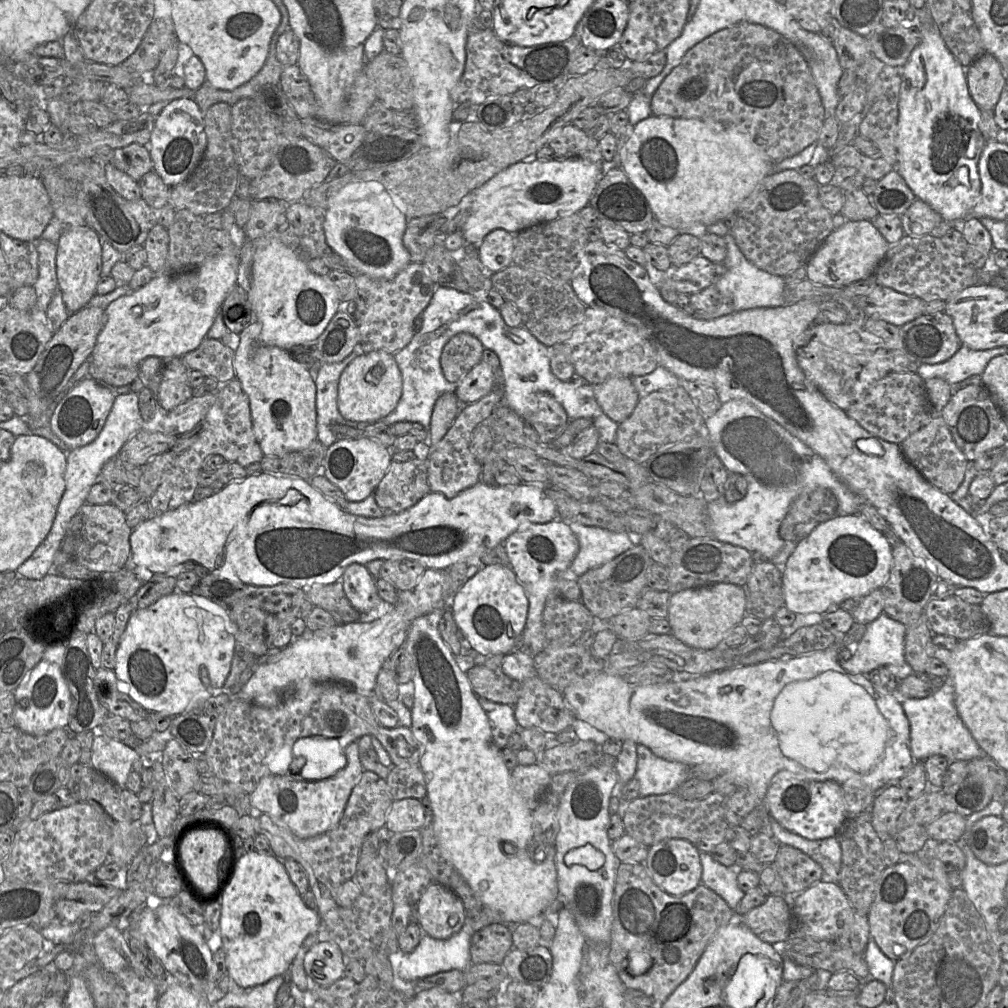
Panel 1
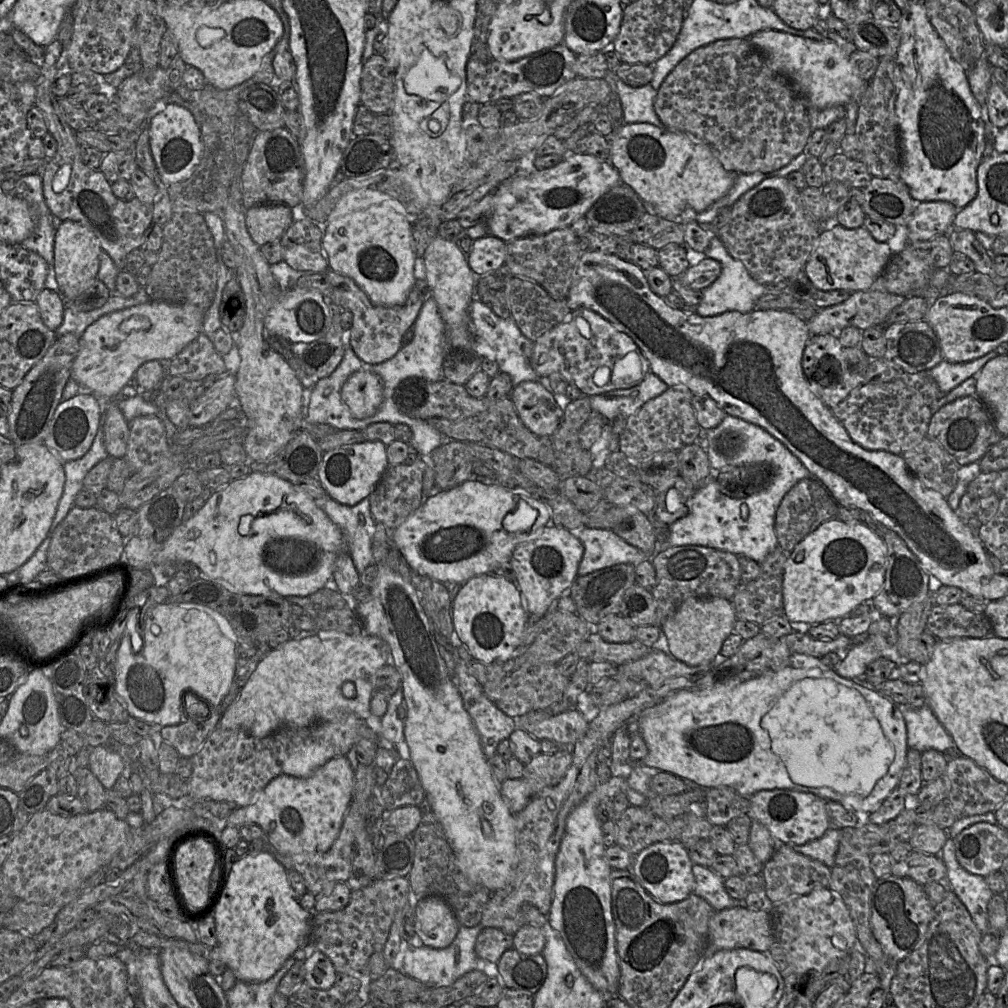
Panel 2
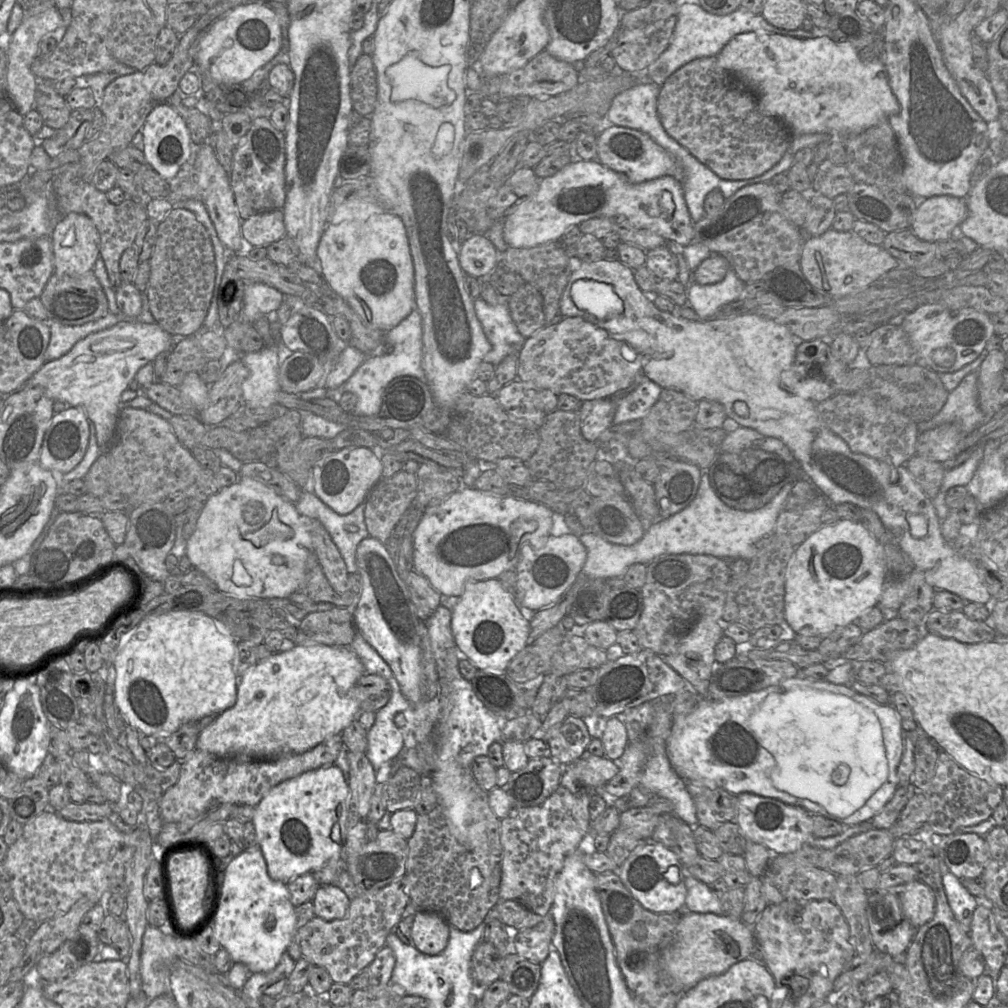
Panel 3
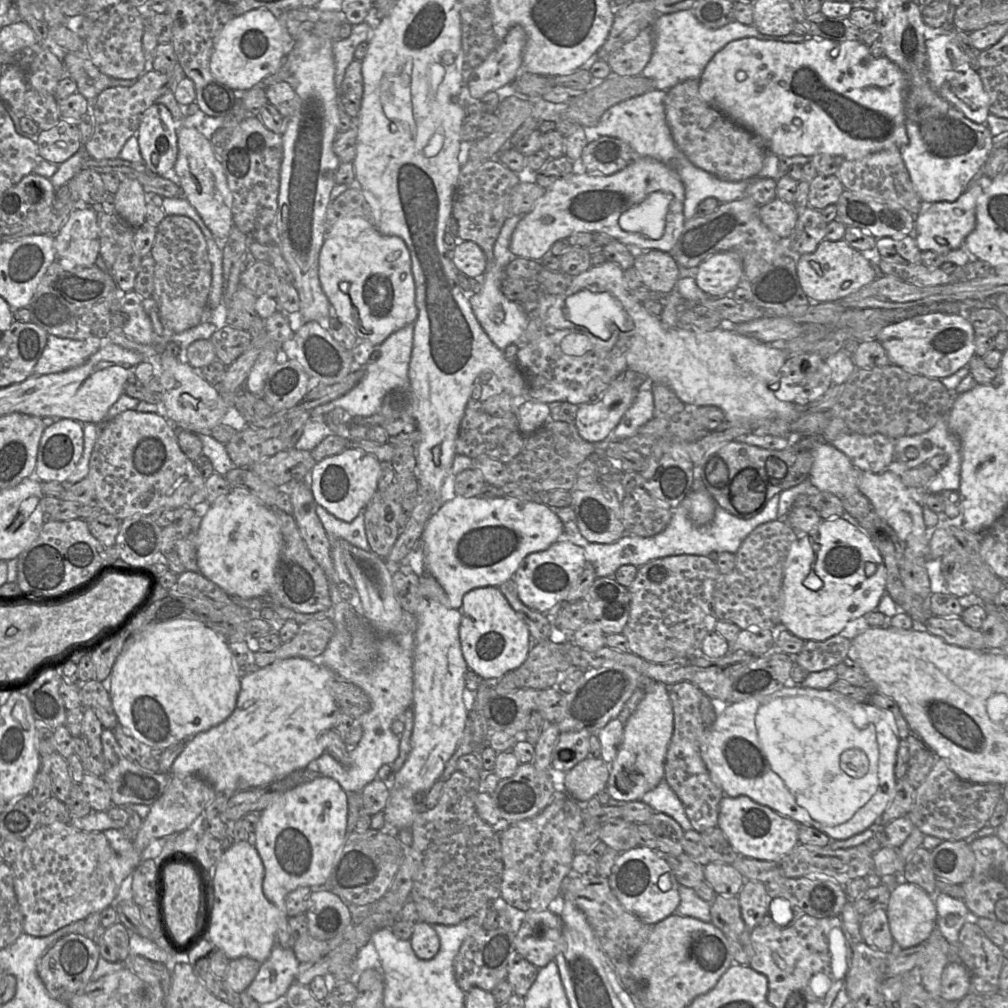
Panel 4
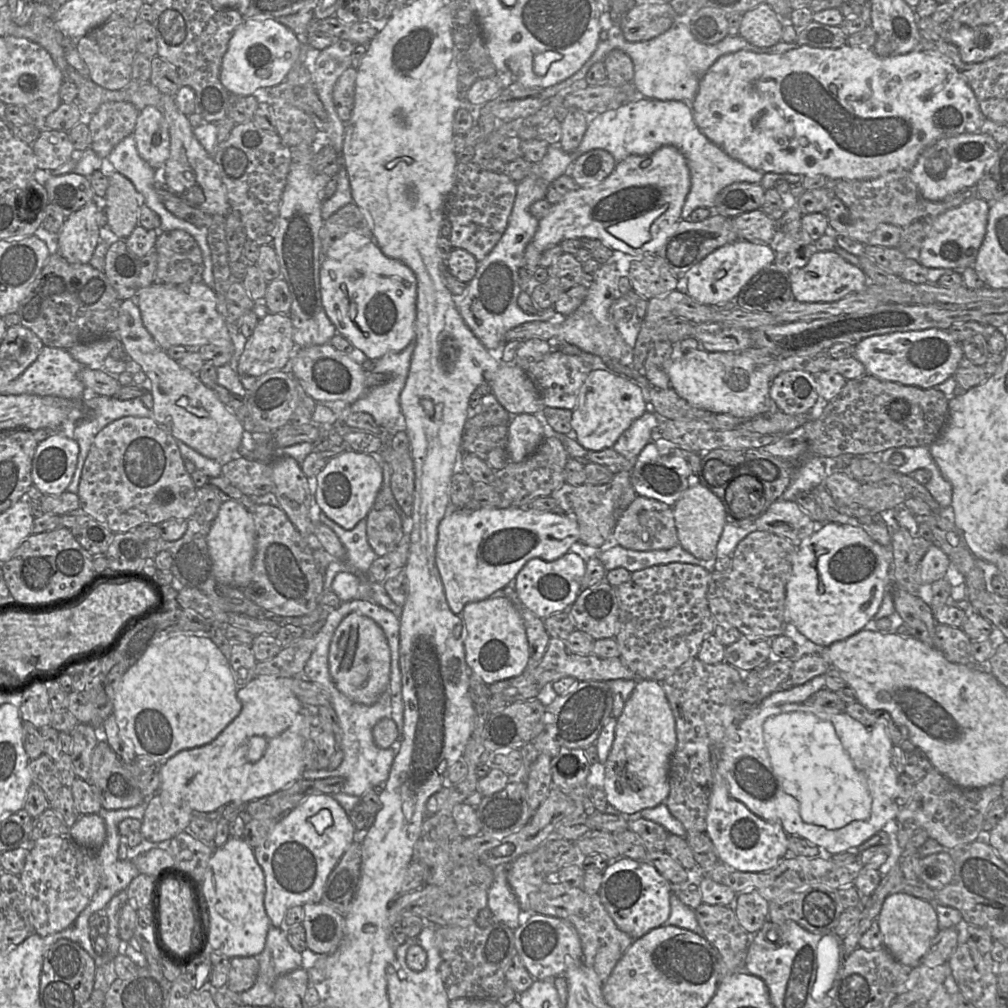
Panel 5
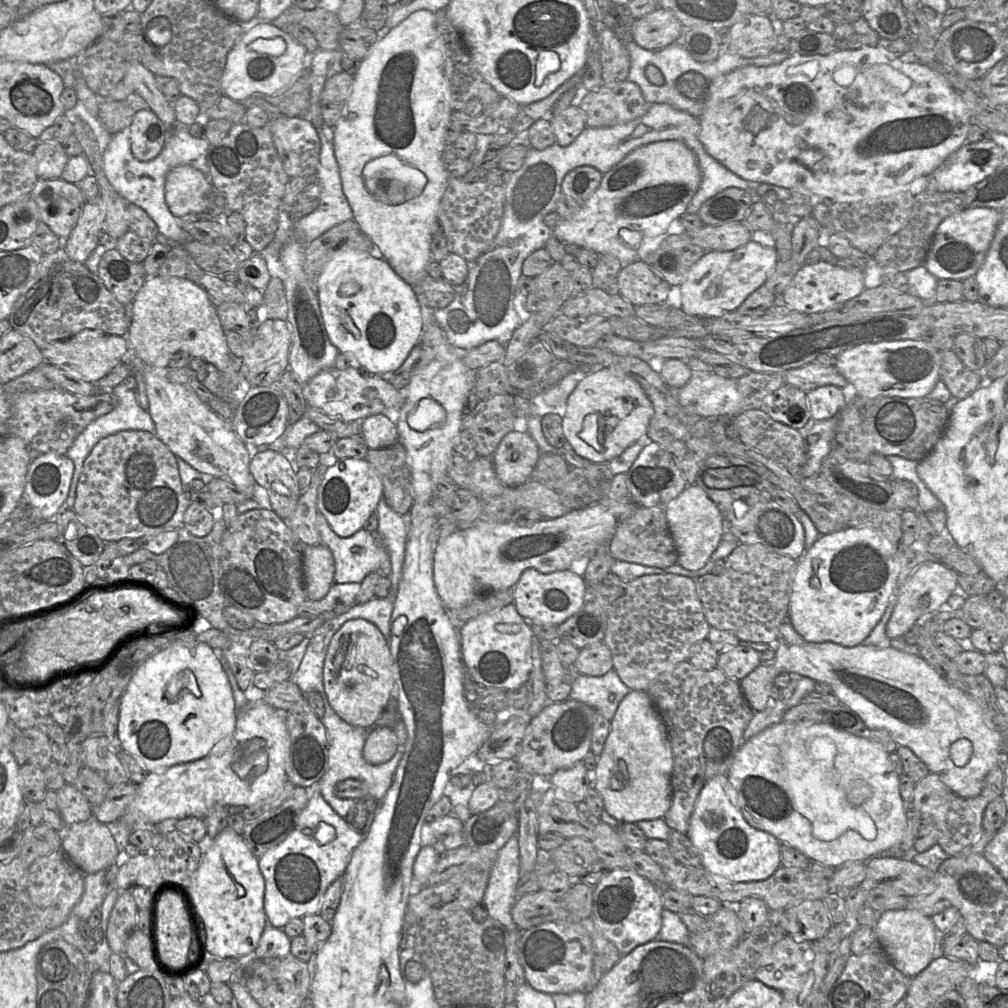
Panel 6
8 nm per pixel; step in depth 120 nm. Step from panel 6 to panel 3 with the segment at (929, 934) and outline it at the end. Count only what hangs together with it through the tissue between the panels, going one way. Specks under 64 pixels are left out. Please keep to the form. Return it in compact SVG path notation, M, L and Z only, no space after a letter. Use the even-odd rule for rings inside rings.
M920 880L903 887L899 900L904 916L916 929L930 921L935 912L935 896L932 889Z

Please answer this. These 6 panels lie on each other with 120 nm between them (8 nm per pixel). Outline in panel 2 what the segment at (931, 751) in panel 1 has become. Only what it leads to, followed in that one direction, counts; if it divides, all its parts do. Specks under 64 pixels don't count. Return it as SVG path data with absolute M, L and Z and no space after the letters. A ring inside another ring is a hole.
M899 704L898 707L905 719L909 749L921 753L934 749L947 757L960 755L953 738L929 705L925 704L919 709L912 709L905 704Z

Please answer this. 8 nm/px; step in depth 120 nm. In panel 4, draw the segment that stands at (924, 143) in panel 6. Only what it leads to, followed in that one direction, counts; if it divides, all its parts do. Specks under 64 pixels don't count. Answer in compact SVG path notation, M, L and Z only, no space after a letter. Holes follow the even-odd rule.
M947 33L926 40L926 52L928 79L933 90L972 122L985 124L990 115L990 99L984 90L979 74L970 64L967 55ZM755 37L731 41L713 56L699 78L699 93L704 101L759 136L768 152L779 157L829 154L849 161L908 143L906 89L902 70L886 57L873 58L864 43L837 43L820 37L800 43Z

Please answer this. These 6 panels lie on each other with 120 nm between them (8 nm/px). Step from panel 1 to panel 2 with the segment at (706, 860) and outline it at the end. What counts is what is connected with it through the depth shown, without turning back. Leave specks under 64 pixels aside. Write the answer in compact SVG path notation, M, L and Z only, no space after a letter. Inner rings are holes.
M693 865L695 888L693 893L705 899L718 912L735 907L739 903L729 896L724 881L709 867Z

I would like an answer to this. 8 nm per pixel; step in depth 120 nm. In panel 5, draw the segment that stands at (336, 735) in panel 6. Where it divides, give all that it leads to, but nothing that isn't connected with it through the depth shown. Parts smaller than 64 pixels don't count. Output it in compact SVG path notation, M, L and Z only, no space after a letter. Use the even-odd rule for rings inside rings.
M325 686L330 703L338 717L340 725L340 736L337 740L337 749L343 751L343 760L340 765L333 769L305 770L302 777L305 779L320 779L330 777L342 777L345 779L343 789L339 793L330 794L350 816L355 805L361 802L361 797L372 789L380 789L386 783L395 752L390 748L379 748L373 739L373 727L382 719L391 716L391 697L388 689L383 692L378 700L372 705L363 705L351 701L342 694L336 686L327 688Z

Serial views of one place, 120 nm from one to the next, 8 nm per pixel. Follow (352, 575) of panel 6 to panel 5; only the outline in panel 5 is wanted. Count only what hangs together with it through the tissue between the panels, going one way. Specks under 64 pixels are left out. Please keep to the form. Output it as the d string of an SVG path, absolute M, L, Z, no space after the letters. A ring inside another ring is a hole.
M322 511L318 512L318 519L338 536L346 549L345 559L330 559L324 571L323 592L331 590L332 582L340 572L353 573L361 577L366 575L370 566L378 557L367 540L366 518L360 520L351 530L342 528Z

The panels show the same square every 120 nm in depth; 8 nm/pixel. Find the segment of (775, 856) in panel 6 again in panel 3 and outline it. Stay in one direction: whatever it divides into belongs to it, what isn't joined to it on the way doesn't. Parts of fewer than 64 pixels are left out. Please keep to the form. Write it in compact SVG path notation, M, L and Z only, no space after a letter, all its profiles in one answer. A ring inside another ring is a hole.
M752 793L740 794L737 799L735 822L742 834L748 842L764 845L773 855L793 854L814 839L813 815L803 807Z

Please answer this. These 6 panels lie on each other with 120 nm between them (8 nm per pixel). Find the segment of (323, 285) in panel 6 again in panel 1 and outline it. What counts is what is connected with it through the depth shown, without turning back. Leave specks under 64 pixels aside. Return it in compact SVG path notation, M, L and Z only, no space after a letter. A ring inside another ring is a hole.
M370 181L370 182L354 182L347 184L344 186L329 202L327 208L325 209L324 214L324 233L326 242L329 247L337 253L341 258L343 258L354 270L357 274L363 274L375 279L391 279L397 273L399 273L406 265L411 262L409 252L403 245L403 234L406 229L406 216L401 213L401 211L393 204L390 199L389 194L395 195L393 192L386 191L383 185L379 182Z

